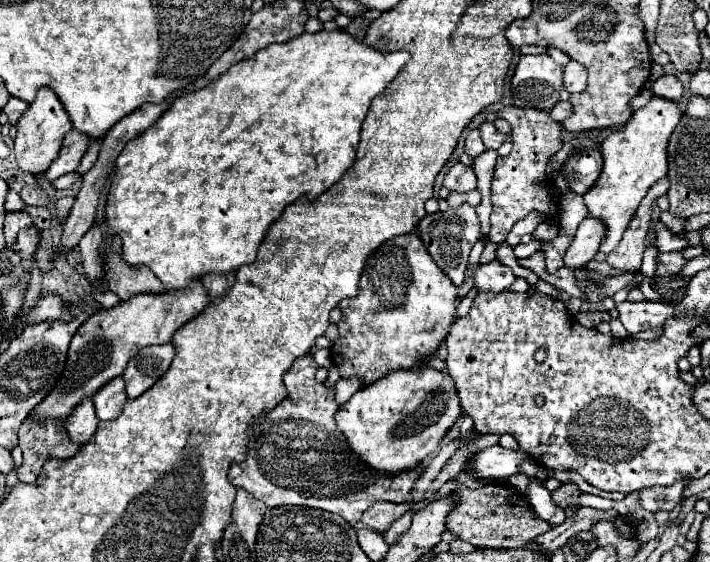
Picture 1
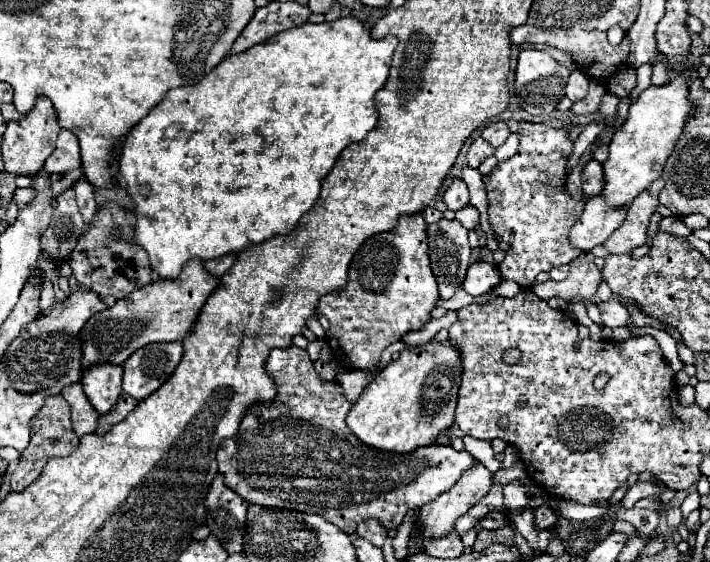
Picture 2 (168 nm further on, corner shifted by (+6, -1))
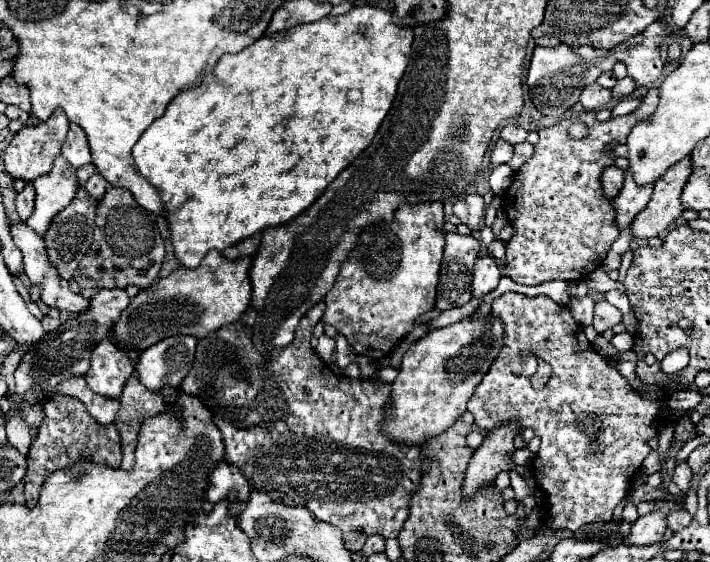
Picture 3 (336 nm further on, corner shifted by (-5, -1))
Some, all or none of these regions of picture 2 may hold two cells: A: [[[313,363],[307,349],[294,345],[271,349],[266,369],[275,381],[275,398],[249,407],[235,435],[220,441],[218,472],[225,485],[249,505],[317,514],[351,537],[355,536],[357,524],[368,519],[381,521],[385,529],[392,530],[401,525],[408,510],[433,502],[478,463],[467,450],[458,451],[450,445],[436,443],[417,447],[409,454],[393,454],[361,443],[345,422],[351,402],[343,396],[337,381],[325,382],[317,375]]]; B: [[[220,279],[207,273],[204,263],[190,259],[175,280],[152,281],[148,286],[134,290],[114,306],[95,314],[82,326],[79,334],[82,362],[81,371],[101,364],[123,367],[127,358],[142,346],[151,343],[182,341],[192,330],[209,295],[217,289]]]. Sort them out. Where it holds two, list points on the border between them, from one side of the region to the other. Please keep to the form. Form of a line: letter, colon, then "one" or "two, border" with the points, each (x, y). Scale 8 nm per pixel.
A: one
B: one

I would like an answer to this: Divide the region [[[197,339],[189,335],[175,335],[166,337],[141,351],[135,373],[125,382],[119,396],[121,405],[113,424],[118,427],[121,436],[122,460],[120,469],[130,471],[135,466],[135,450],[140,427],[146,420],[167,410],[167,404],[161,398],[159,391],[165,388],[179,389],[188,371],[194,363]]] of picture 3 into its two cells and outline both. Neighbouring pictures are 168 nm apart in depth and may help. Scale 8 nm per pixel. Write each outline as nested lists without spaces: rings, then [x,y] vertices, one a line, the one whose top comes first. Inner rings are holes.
[[[175,335],[163,338],[147,350],[141,351],[134,374],[150,392],[159,393],[165,388],[179,389],[180,383],[192,368],[196,348],[197,339],[193,336]]]
[[[135,374],[125,382],[119,399],[121,405],[113,422],[113,424],[116,424],[118,427],[121,436],[121,452],[123,457],[119,468],[121,470],[130,471],[135,466],[135,450],[140,427],[149,418],[163,414],[164,411],[167,410],[167,404],[165,404],[164,399],[161,398],[160,393],[150,392],[150,390],[138,380]]]

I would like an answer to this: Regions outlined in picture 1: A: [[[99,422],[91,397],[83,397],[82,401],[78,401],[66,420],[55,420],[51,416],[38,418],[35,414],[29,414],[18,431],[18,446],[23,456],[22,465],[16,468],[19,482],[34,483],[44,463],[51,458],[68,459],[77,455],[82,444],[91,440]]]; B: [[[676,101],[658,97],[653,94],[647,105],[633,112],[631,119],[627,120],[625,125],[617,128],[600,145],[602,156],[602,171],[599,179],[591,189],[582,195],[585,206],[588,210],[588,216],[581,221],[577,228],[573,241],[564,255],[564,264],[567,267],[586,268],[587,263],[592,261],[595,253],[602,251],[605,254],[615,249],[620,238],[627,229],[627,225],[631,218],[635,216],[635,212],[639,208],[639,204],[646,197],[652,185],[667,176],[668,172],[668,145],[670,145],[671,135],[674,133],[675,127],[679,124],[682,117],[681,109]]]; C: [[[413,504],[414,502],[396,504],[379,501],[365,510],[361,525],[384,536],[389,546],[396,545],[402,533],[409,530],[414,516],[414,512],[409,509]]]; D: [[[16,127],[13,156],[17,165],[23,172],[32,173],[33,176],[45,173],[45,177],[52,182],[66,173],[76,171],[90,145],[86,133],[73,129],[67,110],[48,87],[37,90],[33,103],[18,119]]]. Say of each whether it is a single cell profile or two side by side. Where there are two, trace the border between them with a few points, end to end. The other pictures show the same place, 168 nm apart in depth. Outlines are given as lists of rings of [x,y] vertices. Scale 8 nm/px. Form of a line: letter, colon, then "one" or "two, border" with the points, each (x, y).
A: two, border (64, 420), (68, 436), (73, 441), (81, 444)
B: two, border (587, 216), (597, 217), (605, 227), (605, 235), (599, 247), (600, 249)
C: two, border (408, 510), (389, 526), (383, 533), (384, 535)
D: two, border (72, 129), (62, 138), (58, 155), (48, 165), (45, 172)

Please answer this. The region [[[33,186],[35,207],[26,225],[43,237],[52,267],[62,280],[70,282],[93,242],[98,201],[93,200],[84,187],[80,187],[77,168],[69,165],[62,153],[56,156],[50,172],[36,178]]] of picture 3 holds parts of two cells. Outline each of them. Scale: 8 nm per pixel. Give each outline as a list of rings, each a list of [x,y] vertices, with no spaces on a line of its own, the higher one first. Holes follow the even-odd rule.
[[[56,156],[53,168],[48,174],[33,181],[35,189],[35,207],[26,225],[44,237],[52,218],[74,201],[80,188],[77,168],[69,165],[66,157]]]
[[[80,187],[74,201],[58,214],[55,214],[47,233],[44,233],[43,239],[47,256],[62,280],[70,282],[73,279],[75,270],[78,269],[80,261],[87,254],[93,242],[97,206],[98,201],[93,200],[90,194],[84,190],[84,187]]]

